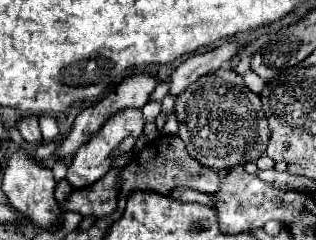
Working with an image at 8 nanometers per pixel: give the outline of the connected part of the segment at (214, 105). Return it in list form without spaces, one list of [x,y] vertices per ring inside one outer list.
[[[232,69],[212,71],[192,83],[176,99],[176,115],[180,123],[178,135],[184,141],[188,155],[212,171],[228,171],[236,165],[256,161],[266,153],[270,127],[260,97],[252,93]]]

